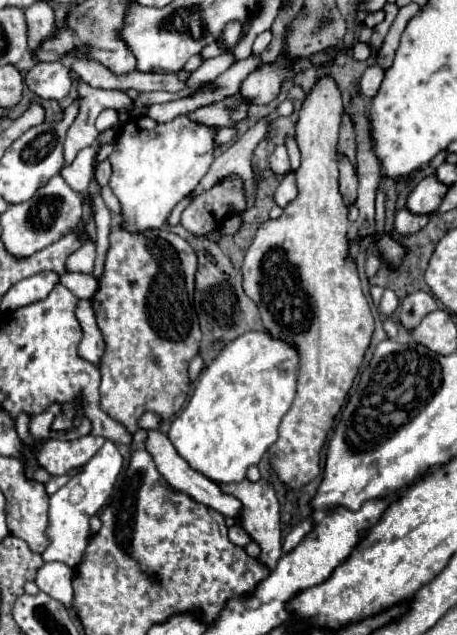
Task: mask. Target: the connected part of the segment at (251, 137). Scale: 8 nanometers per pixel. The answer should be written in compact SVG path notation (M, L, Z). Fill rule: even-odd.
M270 114L266 118L262 118L258 124L254 124L240 140L236 140L230 148L226 148L224 152L220 152L214 160L214 164L210 166L208 174L200 180L200 184L194 188L194 192L190 194L192 198L200 196L202 192L210 190L212 186L218 184L220 178L228 176L228 174L238 174L246 186L250 186L250 190L254 190L254 182L252 182L252 152L256 148L256 144L264 138L268 124L276 118L278 114Z

